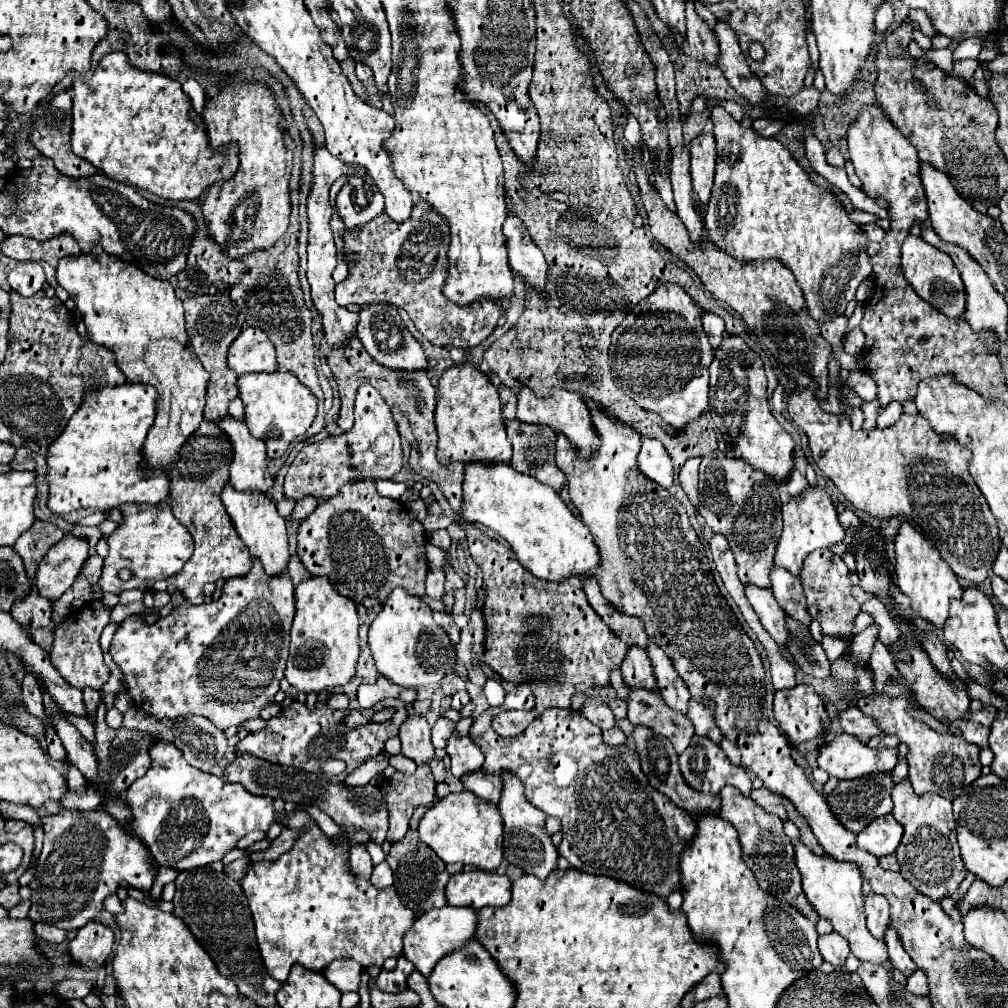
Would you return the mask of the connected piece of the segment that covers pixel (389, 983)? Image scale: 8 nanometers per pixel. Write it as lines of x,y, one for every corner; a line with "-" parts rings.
403,956
397,958
397,968
393,972
383,970
377,978
377,986
383,992
401,992
407,988
407,976
413,972
413,964
409,964

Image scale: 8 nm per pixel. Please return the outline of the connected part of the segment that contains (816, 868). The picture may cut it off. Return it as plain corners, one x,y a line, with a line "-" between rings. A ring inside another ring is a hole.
793,842
795,846
795,860
797,868
803,876
803,892
809,900
809,904
815,908
819,918
825,918
831,922
833,932
841,934
847,942
851,952
861,960
861,962
871,962
871,964
881,964
889,976
893,976
893,966
887,956
887,946
883,940
873,938
871,932
865,926
865,910
863,910
863,892
861,892
861,872
857,864
849,862
837,862
829,856
815,856
809,852
809,848
801,842

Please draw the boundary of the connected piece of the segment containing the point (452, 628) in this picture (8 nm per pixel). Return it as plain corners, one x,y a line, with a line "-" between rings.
433,612
433,618
435,618
435,622
449,634
449,638
453,640
453,644
457,644
457,642
459,642
459,628
457,628
457,624
451,620
451,616
445,614
445,612

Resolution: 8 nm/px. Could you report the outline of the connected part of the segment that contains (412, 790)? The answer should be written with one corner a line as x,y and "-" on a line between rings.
419,766
415,774
405,776
395,772
393,786
379,784
389,810
389,832
387,840
399,842
409,830
409,818
417,806
427,806
435,800
435,780
429,766

